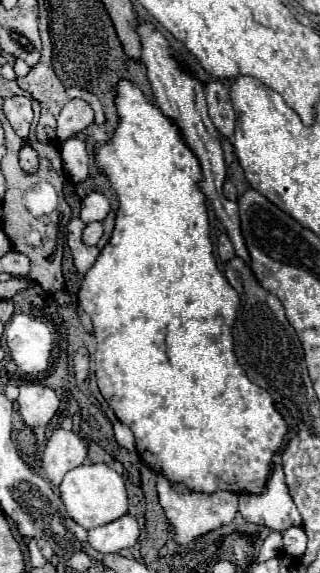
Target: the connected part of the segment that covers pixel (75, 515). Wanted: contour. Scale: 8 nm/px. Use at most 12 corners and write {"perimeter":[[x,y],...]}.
{"perimeter":[[81,464],[59,484],[67,514],[83,528],[127,514],[123,478]]}

